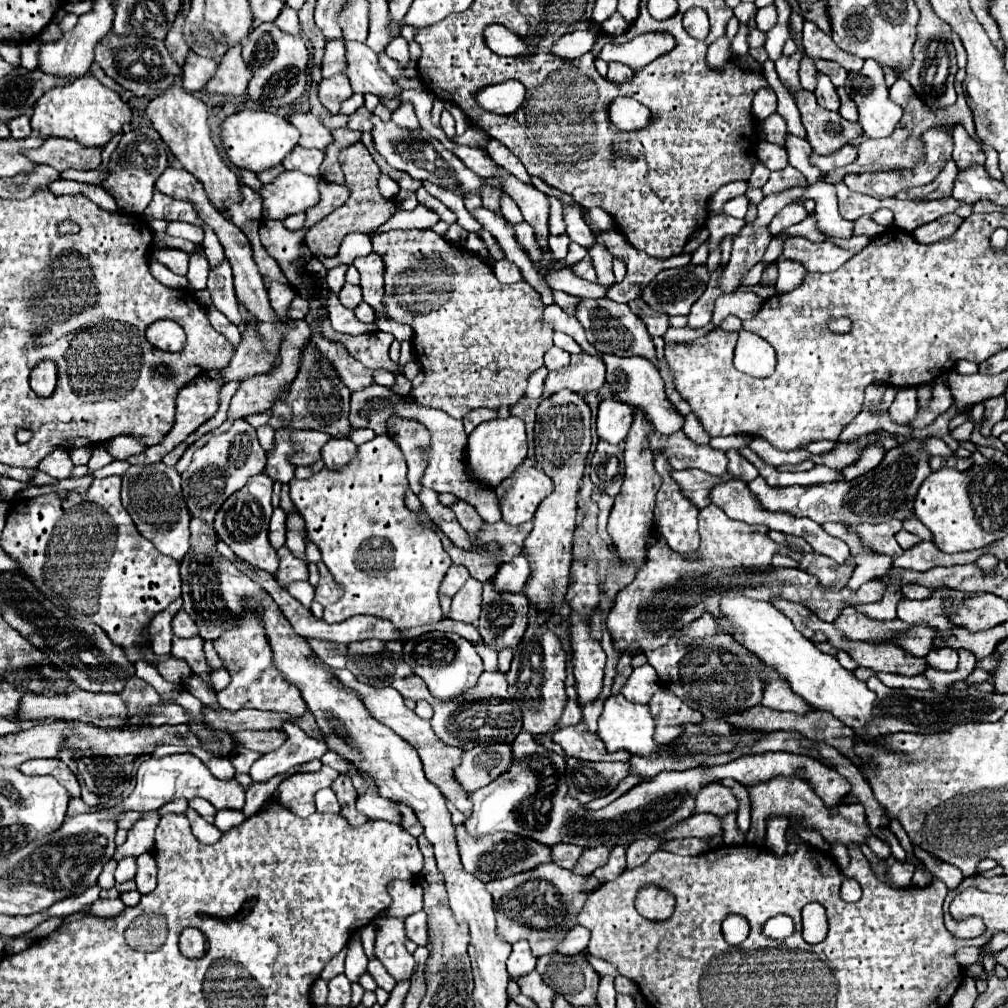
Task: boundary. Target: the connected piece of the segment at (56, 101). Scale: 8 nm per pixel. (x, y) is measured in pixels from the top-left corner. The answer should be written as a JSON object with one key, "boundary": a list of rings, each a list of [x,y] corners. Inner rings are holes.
{"boundary":[[[93,75],[77,77],[67,85],[49,89],[33,107],[31,127],[45,137],[73,139],[85,147],[103,147],[109,139],[121,133],[123,125],[131,121],[129,105],[113,91],[103,87]]]}

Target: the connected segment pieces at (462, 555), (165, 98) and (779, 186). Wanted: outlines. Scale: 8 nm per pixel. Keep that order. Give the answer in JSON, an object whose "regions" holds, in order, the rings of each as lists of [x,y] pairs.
{"regions":[[[[435,528],[434,531],[439,535],[443,549],[449,553],[451,561],[453,561],[453,563],[459,563],[459,565],[463,565],[463,567],[467,567],[469,573],[471,573],[471,577],[475,577],[477,581],[483,583],[485,579],[489,581],[489,579],[495,575],[495,571],[497,571],[495,561],[491,561],[491,559],[487,559],[485,555],[479,555],[479,553],[463,551],[463,549],[459,549],[459,547],[455,547],[455,545],[443,535],[439,528]]],[[[175,79],[173,87],[169,87],[163,95],[155,97],[149,107],[147,115],[151,117],[151,125],[167,143],[175,159],[189,171],[207,191],[207,199],[213,203],[215,209],[227,211],[233,203],[241,203],[241,187],[237,175],[223,163],[219,149],[211,141],[209,125],[207,125],[207,107],[203,101],[195,99],[181,87],[181,79]]],[[[787,165],[783,171],[777,171],[777,173],[771,173],[769,181],[765,183],[763,187],[763,193],[765,195],[773,195],[773,193],[781,193],[785,189],[789,189],[791,185],[795,185],[795,179],[791,179],[791,167]]]]}

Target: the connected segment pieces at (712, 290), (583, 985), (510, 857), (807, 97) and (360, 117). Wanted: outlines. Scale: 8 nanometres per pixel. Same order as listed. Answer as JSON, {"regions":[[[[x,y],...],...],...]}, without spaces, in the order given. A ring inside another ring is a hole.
{"regions":[[[[719,265],[717,271],[711,273],[711,279],[709,279],[709,285],[707,285],[707,291],[701,295],[701,299],[693,305],[691,309],[691,315],[689,315],[689,323],[687,327],[705,327],[709,321],[711,321],[711,315],[713,315],[713,307],[715,307],[715,301],[717,297],[723,295],[723,291],[719,289],[719,277],[721,277],[721,271],[725,269],[725,265]]],[[[587,951],[577,957],[561,953],[543,955],[537,959],[537,973],[559,995],[563,995],[573,1007],[595,1005],[599,975],[587,961]]],[[[457,825],[455,837],[457,837],[457,847],[459,847],[459,855],[461,855],[465,871],[475,875],[483,883],[489,883],[495,877],[523,873],[523,871],[529,871],[531,867],[537,867],[539,863],[551,861],[549,847],[543,847],[541,843],[535,843],[533,839],[525,839],[515,833],[495,833],[495,835],[471,837],[465,825]]],[[[799,87],[797,91],[793,91],[793,97],[799,107],[803,127],[807,129],[807,141],[817,155],[833,155],[843,145],[853,143],[863,135],[859,123],[851,123],[839,113],[819,107],[811,91]]],[[[359,107],[353,115],[349,115],[347,127],[357,131],[371,131],[371,111],[367,111],[365,107]]]]}

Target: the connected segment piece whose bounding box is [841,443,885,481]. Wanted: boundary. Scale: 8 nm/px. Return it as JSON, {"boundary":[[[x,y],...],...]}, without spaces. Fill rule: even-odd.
{"boundary":[[[871,443],[861,451],[861,457],[853,465],[841,469],[841,475],[845,481],[853,481],[855,477],[865,475],[867,471],[875,469],[883,461],[883,457],[885,457],[885,449],[879,443]]]}

